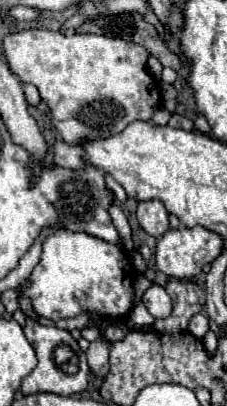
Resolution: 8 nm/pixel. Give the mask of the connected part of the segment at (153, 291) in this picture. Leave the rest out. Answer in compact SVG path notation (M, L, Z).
M152 285L144 293L142 301L146 303L146 307L148 307L148 311L150 311L150 315L154 319L164 319L164 317L168 317L172 313L172 299L164 291L164 287L160 287L160 285Z

